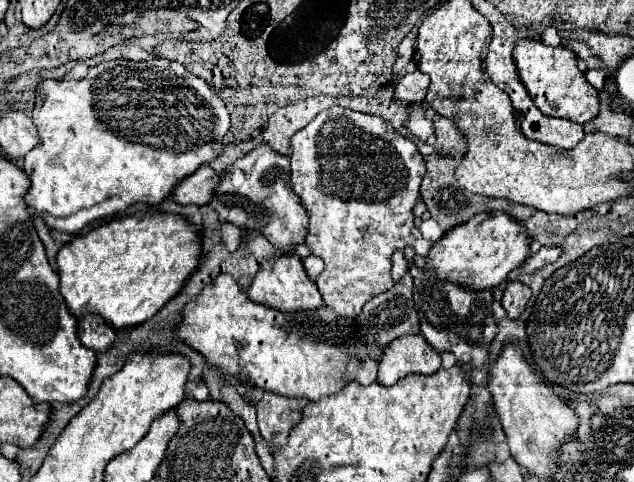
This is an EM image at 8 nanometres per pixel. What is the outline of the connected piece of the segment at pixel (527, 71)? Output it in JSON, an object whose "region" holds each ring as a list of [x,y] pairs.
{"region":[[[524,38],[514,46],[514,62],[524,88],[542,114],[568,118],[576,124],[586,124],[598,114],[598,92],[586,82],[578,58],[570,48],[546,46],[540,40]]]}

